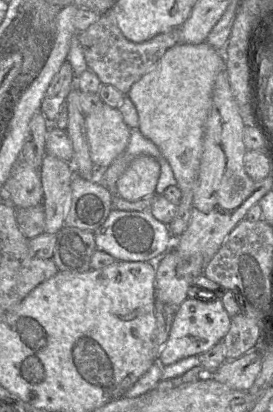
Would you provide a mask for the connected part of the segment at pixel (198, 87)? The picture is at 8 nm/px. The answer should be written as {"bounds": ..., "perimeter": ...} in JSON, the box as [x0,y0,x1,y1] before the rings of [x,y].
{"bounds":[127,42,226,239],"perimeter":[[[207,42],[200,44],[179,43],[169,48],[158,63],[137,82],[135,82],[127,97],[134,104],[139,117],[139,131],[151,140],[169,162],[177,185],[181,190],[181,200],[177,214],[168,227],[173,239],[178,238],[187,228],[193,207],[194,192],[202,155],[204,125],[212,104],[214,81],[219,72],[226,69],[223,52],[214,49]]]}

